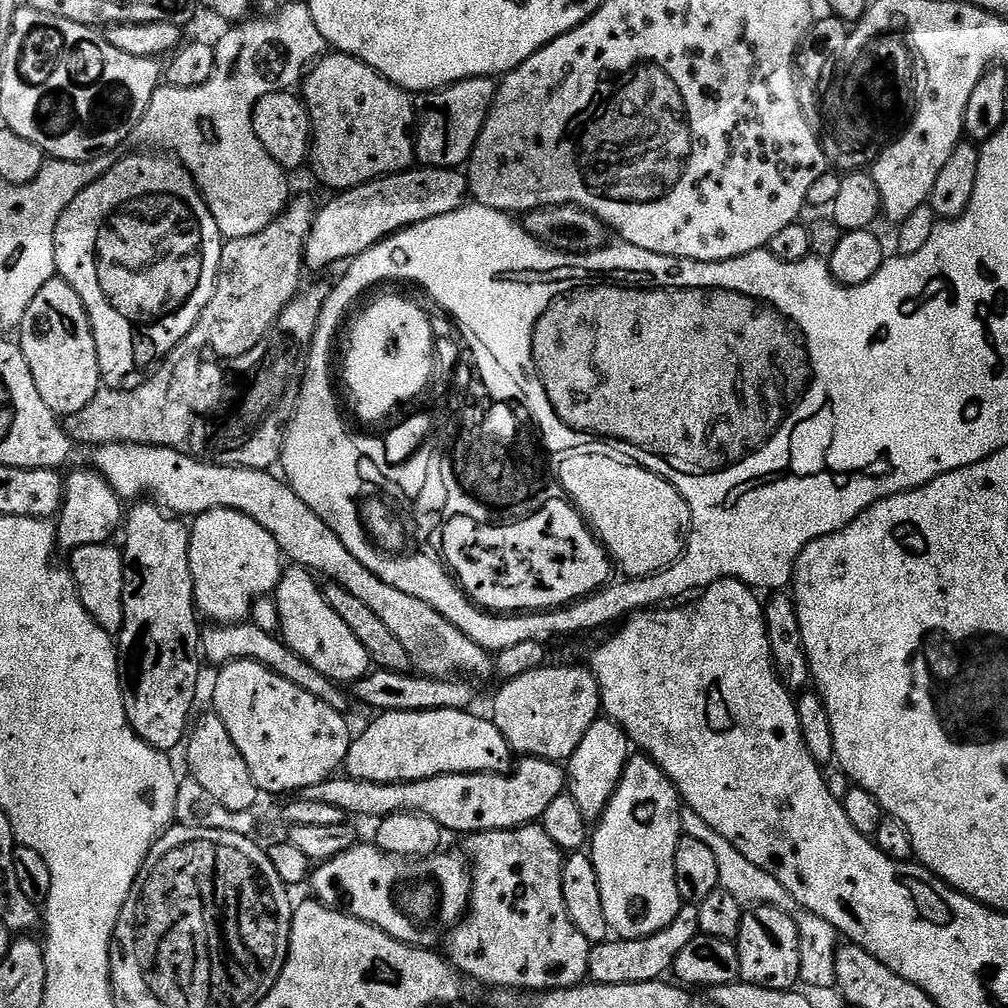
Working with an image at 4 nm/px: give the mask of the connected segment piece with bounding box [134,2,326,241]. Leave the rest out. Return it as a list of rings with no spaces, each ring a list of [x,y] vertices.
[[[285,3],[271,18],[252,19],[229,27],[232,29],[220,41],[215,41],[216,69],[205,84],[193,88],[157,88],[134,133],[134,140],[138,143],[153,144],[156,147],[153,149],[171,154],[184,165],[200,189],[214,222],[218,222],[218,230],[225,241],[250,238],[250,234],[266,230],[266,226],[275,222],[284,211],[290,199],[285,169],[270,158],[252,129],[254,106],[266,94],[295,89],[295,84],[297,87],[303,81],[312,65],[326,52],[324,39],[307,3]]]

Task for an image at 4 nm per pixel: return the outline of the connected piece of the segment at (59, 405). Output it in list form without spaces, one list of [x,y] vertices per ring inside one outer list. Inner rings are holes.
[[[54,278],[34,294],[34,302],[24,311],[22,322],[18,325],[18,343],[26,358],[26,366],[30,366],[30,374],[34,374],[34,386],[38,386],[38,394],[42,394],[42,402],[58,418],[78,414],[90,406],[90,402],[102,390],[100,367],[98,366],[98,350],[94,342],[94,334],[90,326],[90,318],[86,314],[86,306],[82,306],[82,298],[70,286],[70,282]]]

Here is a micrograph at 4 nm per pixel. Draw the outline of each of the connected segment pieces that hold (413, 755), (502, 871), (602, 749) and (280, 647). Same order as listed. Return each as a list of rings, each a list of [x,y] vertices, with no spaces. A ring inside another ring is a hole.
[[[443,708],[377,715],[377,720],[353,739],[343,767],[351,779],[383,784],[405,784],[446,774],[507,773],[513,767],[514,753],[506,738],[491,719],[483,720],[474,713],[463,708]]]
[[[534,823],[497,832],[474,832],[465,840],[468,840],[464,848],[470,861],[470,899],[464,919],[446,937],[446,956],[452,967],[469,981],[489,984],[492,990],[543,994],[585,983],[590,945],[566,914],[566,902],[562,898],[562,849],[550,842],[550,834]]]
[[[597,718],[590,726],[590,730],[582,734],[582,742],[578,742],[578,750],[574,750],[572,757],[566,761],[566,792],[574,798],[574,802],[578,802],[578,810],[582,812],[584,820],[599,821],[600,816],[606,810],[610,798],[616,793],[616,787],[620,784],[624,767],[629,762],[628,748],[630,749],[630,741],[624,729],[619,728],[613,720],[607,718]]]
[[[241,622],[216,626],[213,629],[213,632],[205,631],[202,636],[202,656],[207,663],[209,660],[210,663],[216,664],[215,666],[223,666],[232,664],[235,660],[253,660],[259,664],[265,664],[273,672],[286,678],[286,682],[294,682],[298,690],[306,690],[306,694],[314,694],[314,698],[326,702],[326,706],[342,713],[349,711],[349,693],[337,681],[326,678],[326,674],[314,670],[314,666],[310,666],[306,658],[294,654],[294,650],[290,650],[283,639],[275,635],[272,637],[270,634],[272,632],[267,627],[251,622]]]

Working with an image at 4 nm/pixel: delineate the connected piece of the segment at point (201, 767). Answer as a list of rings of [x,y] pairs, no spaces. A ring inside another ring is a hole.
[[[208,714],[197,724],[195,721],[186,737],[187,748],[188,768],[207,799],[232,812],[251,812],[256,808],[256,799],[261,799],[262,793],[253,784],[250,766],[246,766],[246,758],[242,758],[238,746],[234,746],[234,738],[230,738],[230,730],[226,730],[226,722],[222,722],[222,718]]]

